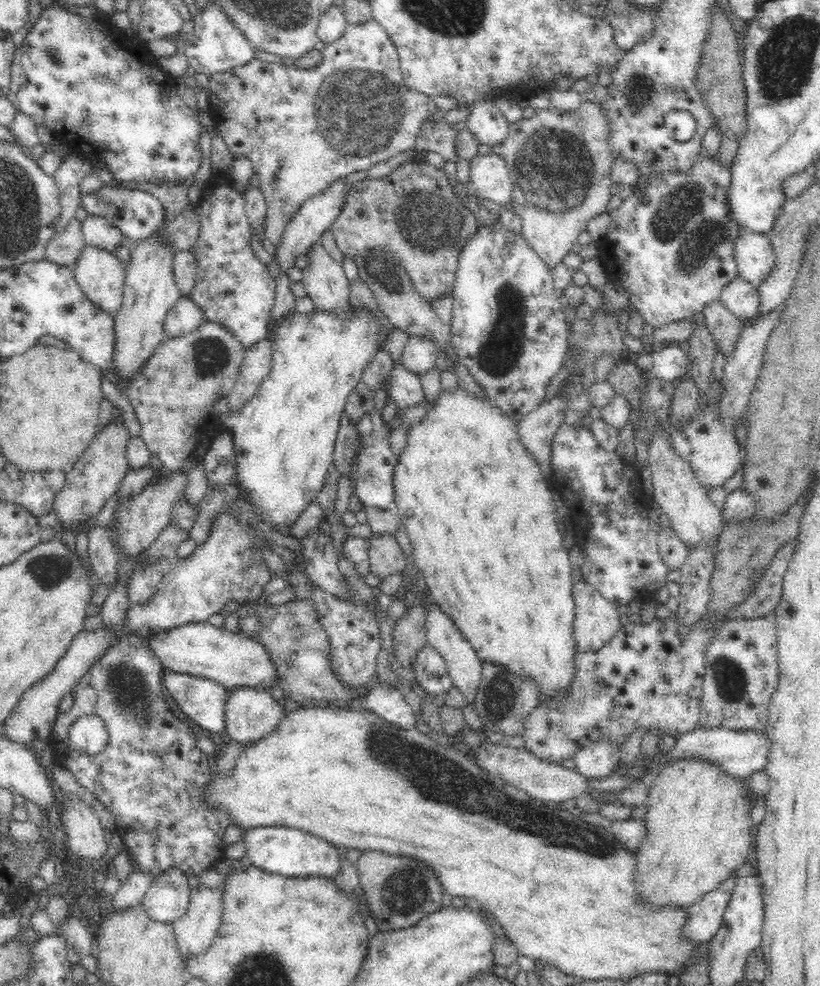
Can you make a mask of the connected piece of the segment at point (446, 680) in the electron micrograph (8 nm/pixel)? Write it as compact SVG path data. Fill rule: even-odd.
M430 644L424 645L414 660L417 681L426 692L444 697L453 682L442 655Z

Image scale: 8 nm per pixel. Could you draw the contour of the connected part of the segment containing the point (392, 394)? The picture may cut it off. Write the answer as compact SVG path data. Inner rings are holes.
M400 364L394 367L389 380L387 398L395 403L397 409L404 410L426 402L426 394L424 394L420 377L406 370L404 365Z

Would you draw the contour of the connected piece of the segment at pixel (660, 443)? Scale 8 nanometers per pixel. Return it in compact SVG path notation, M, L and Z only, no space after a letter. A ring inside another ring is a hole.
M657 434L650 444L650 470L653 478L653 495L657 504L666 512L671 530L688 550L700 547L716 552L715 546L724 530L721 509L718 508L707 490L694 480L694 473L686 460L679 458L669 446L664 435Z

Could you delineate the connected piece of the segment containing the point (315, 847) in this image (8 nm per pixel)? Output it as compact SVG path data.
M287 826L256 827L245 830L242 840L251 865L262 871L289 878L320 876L330 880L340 874L339 847L309 832Z

